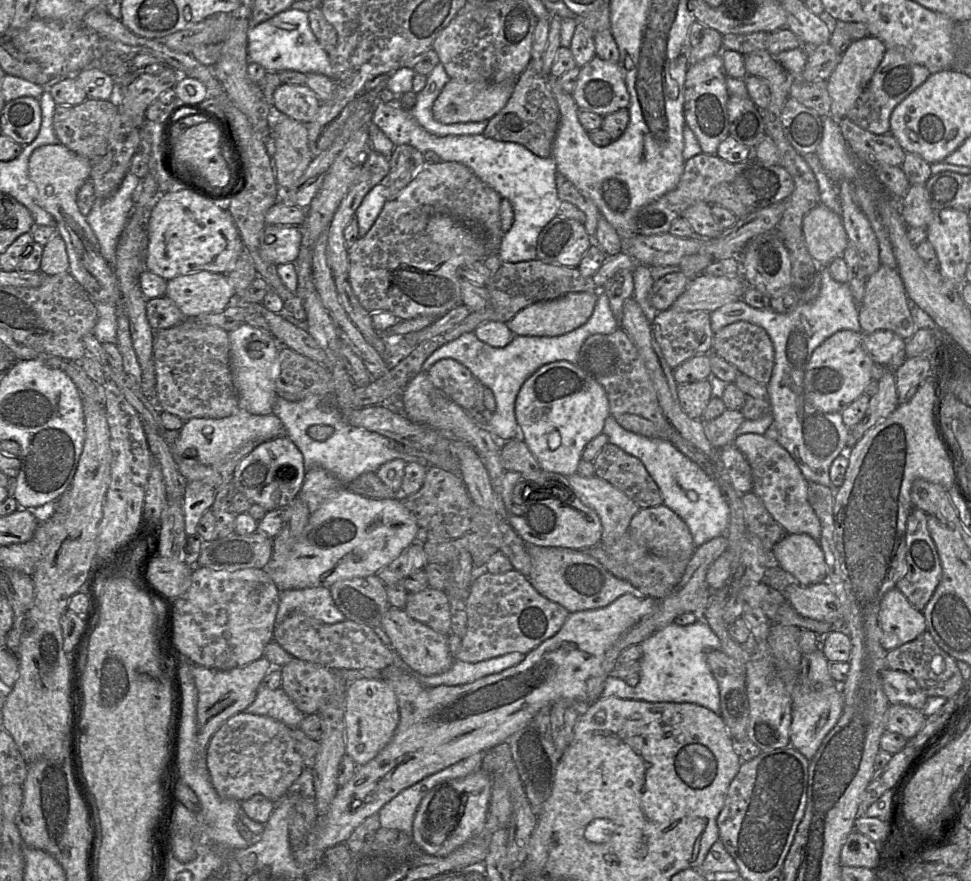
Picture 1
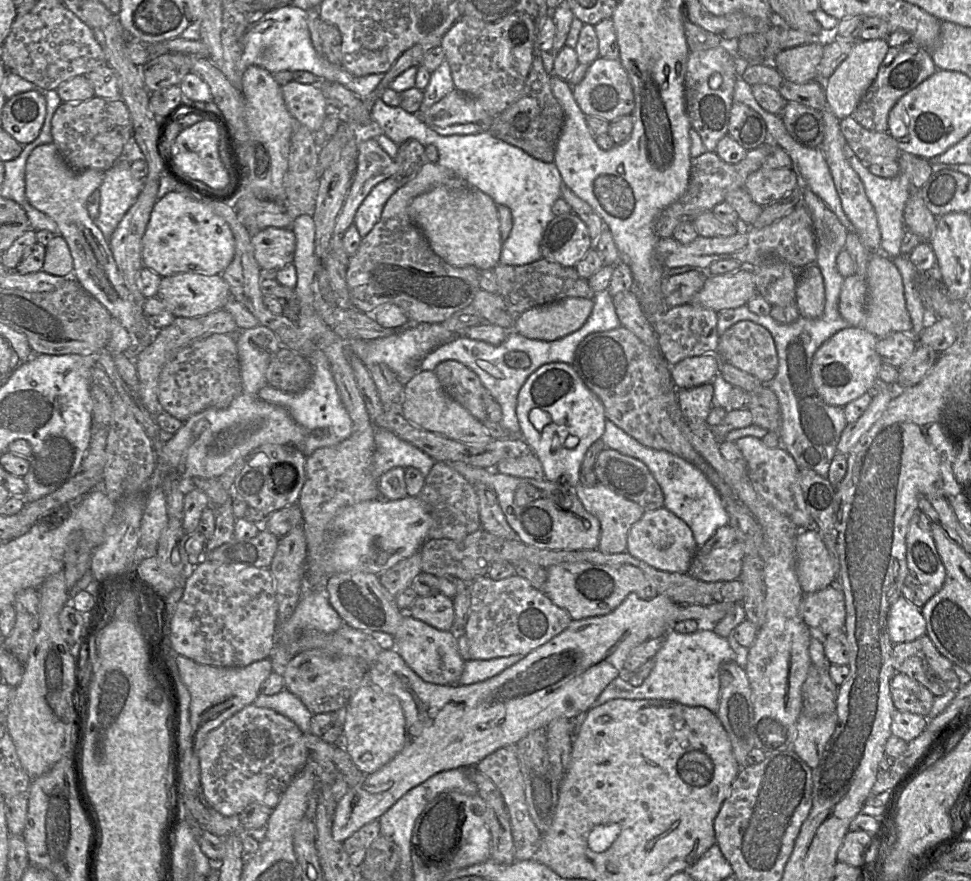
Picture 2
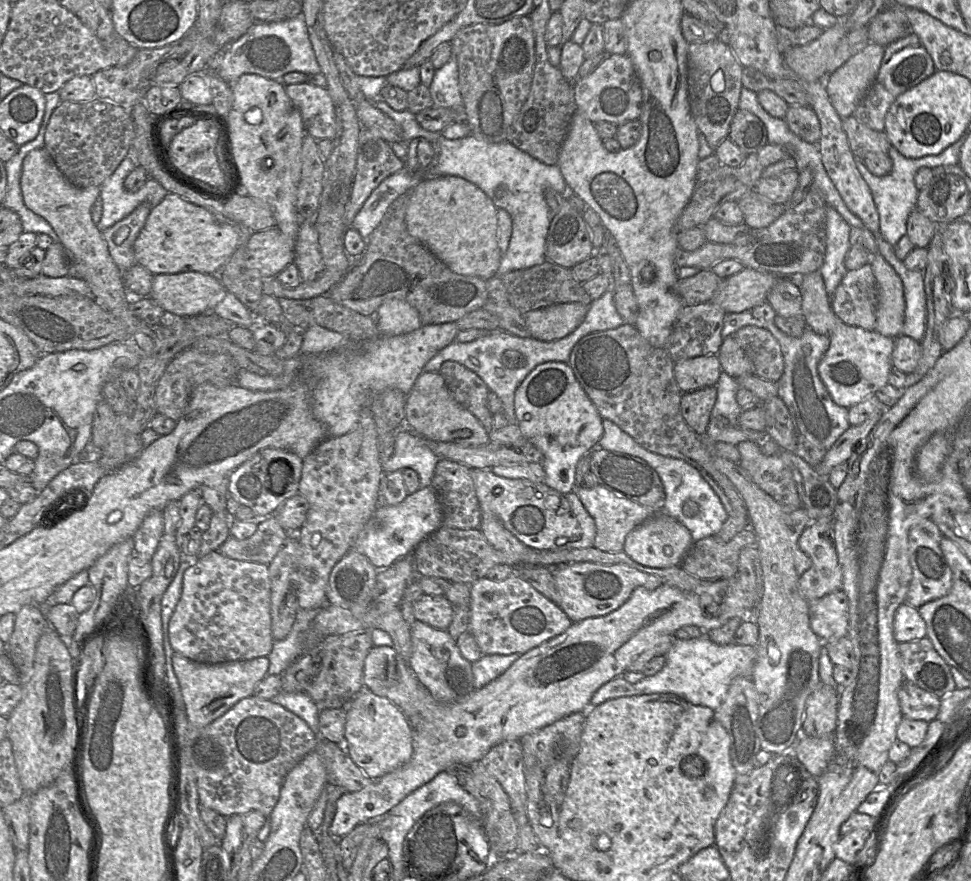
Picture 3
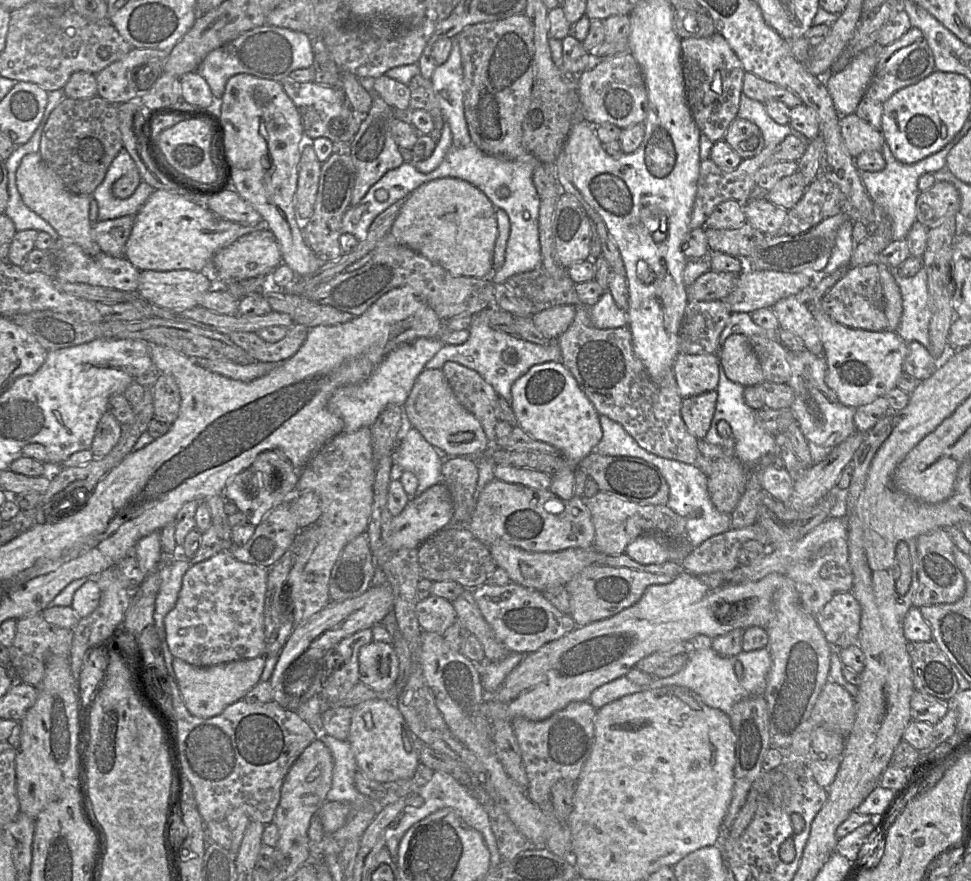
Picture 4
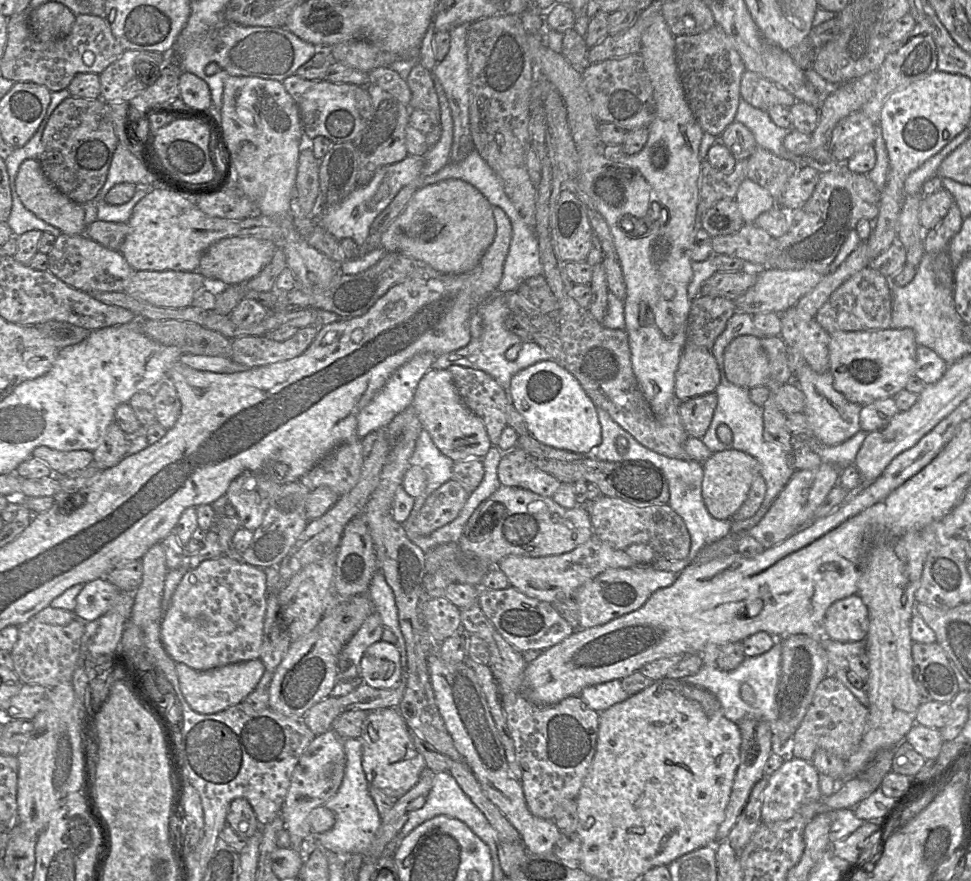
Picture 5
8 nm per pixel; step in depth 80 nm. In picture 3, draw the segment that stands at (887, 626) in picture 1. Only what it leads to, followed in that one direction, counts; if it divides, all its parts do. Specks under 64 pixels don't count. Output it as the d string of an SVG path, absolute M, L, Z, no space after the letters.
M906 603L897 608L894 614L893 634L898 643L927 637L926 623L917 608Z

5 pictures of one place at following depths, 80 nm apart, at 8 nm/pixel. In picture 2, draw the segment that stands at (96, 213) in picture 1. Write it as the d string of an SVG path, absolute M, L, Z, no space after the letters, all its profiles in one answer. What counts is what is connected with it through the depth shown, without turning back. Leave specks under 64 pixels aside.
M133 134L120 158L104 172L99 187L99 215L94 223L107 241L144 187L145 180L134 178L130 171L131 163L137 159L144 159L144 156L135 144Z

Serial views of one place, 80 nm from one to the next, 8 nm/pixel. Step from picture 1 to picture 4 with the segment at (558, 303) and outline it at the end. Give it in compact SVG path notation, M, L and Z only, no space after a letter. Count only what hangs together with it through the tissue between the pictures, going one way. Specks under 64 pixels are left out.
M560 305L531 315L536 328L549 340L556 340L572 323L575 305Z

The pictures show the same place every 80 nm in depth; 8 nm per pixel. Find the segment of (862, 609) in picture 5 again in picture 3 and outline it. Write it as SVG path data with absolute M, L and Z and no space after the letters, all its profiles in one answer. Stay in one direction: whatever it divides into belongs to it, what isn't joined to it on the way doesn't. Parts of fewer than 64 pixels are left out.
M840 589L810 602L809 620L822 643L833 643L847 636L848 598L844 591Z

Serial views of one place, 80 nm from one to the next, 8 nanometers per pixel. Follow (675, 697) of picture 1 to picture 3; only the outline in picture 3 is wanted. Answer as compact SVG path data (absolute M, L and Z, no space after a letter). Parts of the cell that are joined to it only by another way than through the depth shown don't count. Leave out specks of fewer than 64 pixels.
M707 632L703 634L706 636L693 640L674 639L671 649L665 655L664 667L653 676L644 677L637 683L629 683L622 675L605 683L593 694L590 707L620 697L671 693L694 705L718 709L734 678L751 677L756 649L734 643L717 645L708 638Z

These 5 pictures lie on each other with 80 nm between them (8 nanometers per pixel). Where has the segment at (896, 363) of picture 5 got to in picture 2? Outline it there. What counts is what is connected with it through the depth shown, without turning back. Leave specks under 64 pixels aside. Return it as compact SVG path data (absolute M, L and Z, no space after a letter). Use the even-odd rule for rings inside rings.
M810 265L798 271L796 304L802 317L819 318L825 307L825 287L820 268ZM848 327L838 331L815 352L811 372L814 386L829 405L844 407L865 394L878 378L882 365L876 350L878 338L864 328Z

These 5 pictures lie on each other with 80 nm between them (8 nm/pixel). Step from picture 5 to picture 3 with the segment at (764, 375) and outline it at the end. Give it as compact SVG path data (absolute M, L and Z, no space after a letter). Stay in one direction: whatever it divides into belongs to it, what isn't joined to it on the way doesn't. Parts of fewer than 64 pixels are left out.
M734 334L723 339L717 354L722 371L732 378L754 375L754 366L736 341Z

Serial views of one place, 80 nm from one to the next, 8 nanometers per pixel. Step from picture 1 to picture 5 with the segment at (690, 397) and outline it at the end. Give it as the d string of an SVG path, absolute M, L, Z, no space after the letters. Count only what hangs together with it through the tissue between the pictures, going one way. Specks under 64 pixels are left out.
M715 392L681 402L678 412L689 436L701 439L708 430L717 407Z

